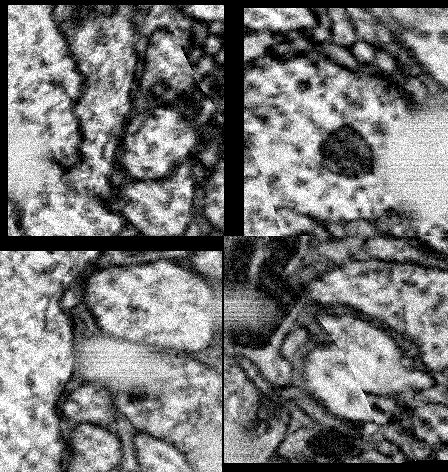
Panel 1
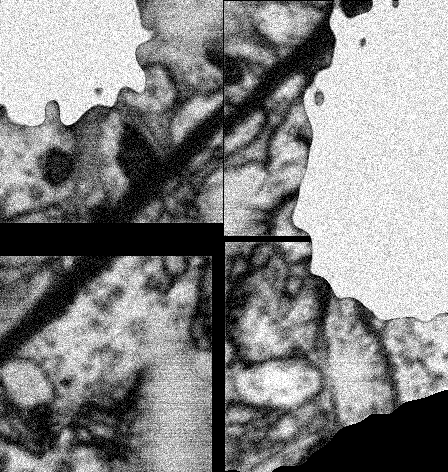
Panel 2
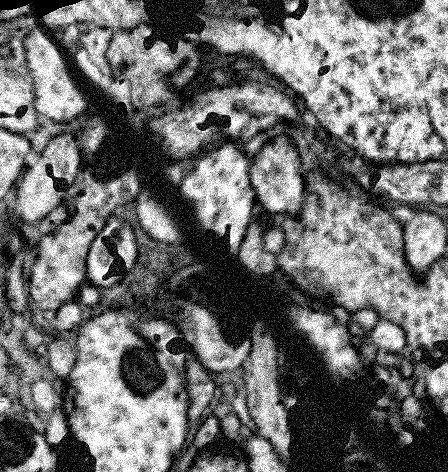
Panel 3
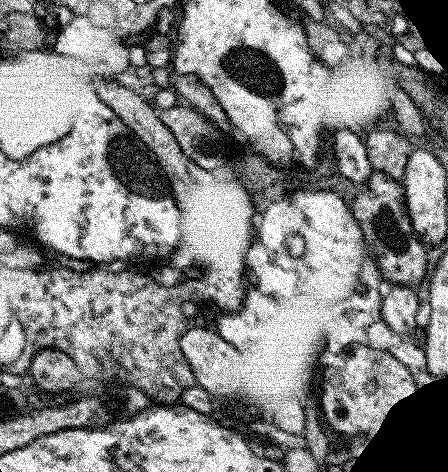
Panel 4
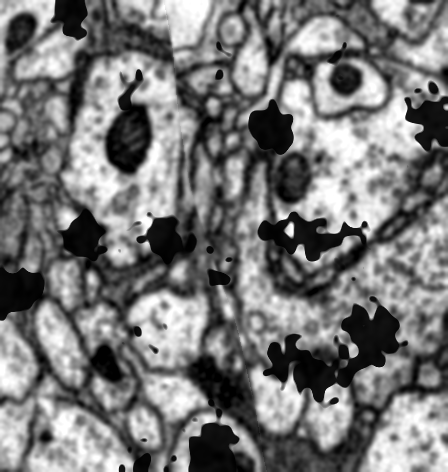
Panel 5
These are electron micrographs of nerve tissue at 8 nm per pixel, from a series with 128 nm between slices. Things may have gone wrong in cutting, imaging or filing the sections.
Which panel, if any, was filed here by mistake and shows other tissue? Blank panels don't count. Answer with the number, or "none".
none

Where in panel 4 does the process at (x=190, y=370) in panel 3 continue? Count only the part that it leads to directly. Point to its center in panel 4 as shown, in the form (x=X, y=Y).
(x=191, y=88)

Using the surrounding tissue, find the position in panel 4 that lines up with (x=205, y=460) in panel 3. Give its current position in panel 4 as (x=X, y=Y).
(x=147, y=18)

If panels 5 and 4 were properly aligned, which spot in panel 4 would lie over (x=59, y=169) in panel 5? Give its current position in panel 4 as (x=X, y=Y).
(x=333, y=68)

